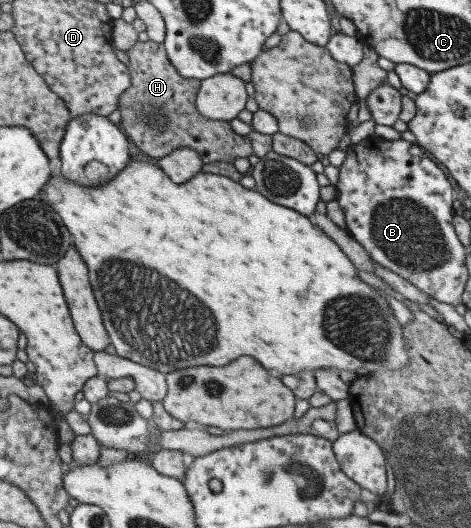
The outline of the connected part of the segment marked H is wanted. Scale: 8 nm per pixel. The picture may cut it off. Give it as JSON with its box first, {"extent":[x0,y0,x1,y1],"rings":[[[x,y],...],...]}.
{"extent":[117,40,253,163],"rings":[[[136,40],[126,54],[128,64],[125,66],[129,73],[130,85],[119,95],[117,109],[121,114],[119,122],[124,129],[123,134],[140,151],[150,157],[160,158],[177,147],[188,147],[199,154],[203,163],[213,161],[232,163],[236,157],[248,157],[253,154],[250,138],[247,135],[239,136],[232,132],[227,121],[211,120],[198,113],[195,97],[201,84],[200,80],[183,78],[169,62],[161,43]]]}

